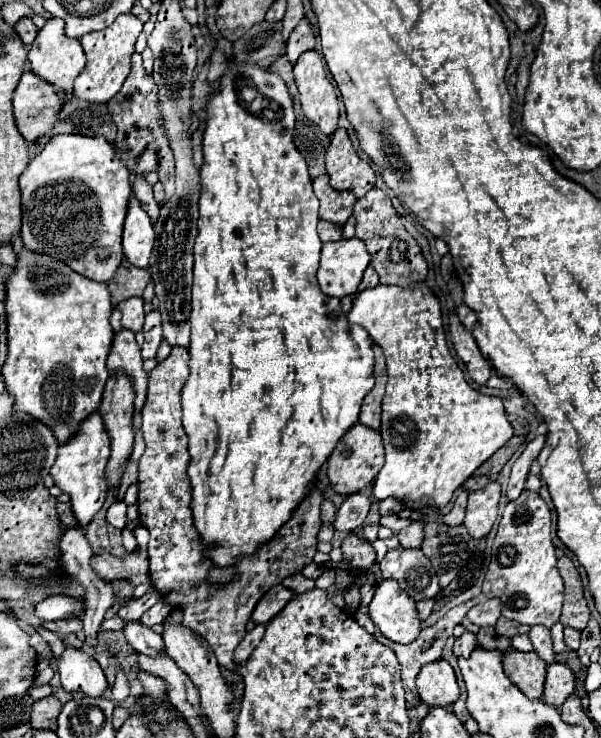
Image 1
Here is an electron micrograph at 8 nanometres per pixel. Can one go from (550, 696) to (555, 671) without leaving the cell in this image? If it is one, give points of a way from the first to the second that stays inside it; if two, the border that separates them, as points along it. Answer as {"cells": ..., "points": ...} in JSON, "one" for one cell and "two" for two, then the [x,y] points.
{"cells":"one","points":[[555,684]]}

